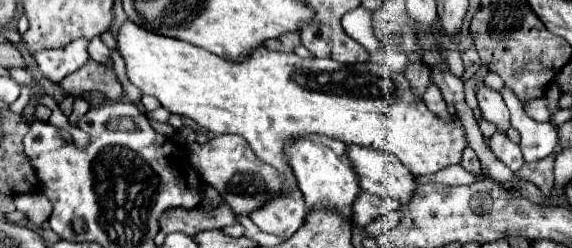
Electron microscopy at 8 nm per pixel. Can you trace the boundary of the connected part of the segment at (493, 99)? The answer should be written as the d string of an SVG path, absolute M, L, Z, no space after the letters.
M483 81L477 85L475 89L477 101L479 101L479 109L485 117L485 121L491 121L499 127L499 131L507 131L509 129L509 109L501 97L499 91L487 87Z

